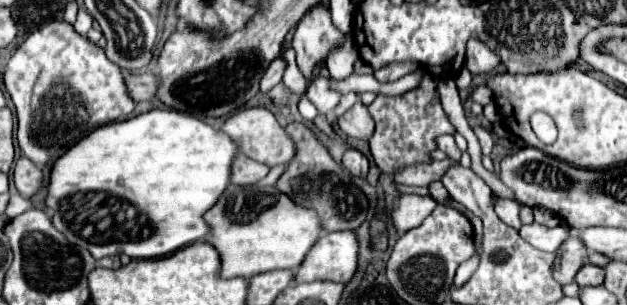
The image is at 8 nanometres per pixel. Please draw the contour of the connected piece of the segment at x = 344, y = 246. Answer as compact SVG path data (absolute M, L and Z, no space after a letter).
M324 232L308 258L298 266L294 284L330 280L330 282L348 282L358 264L358 242L354 232Z

